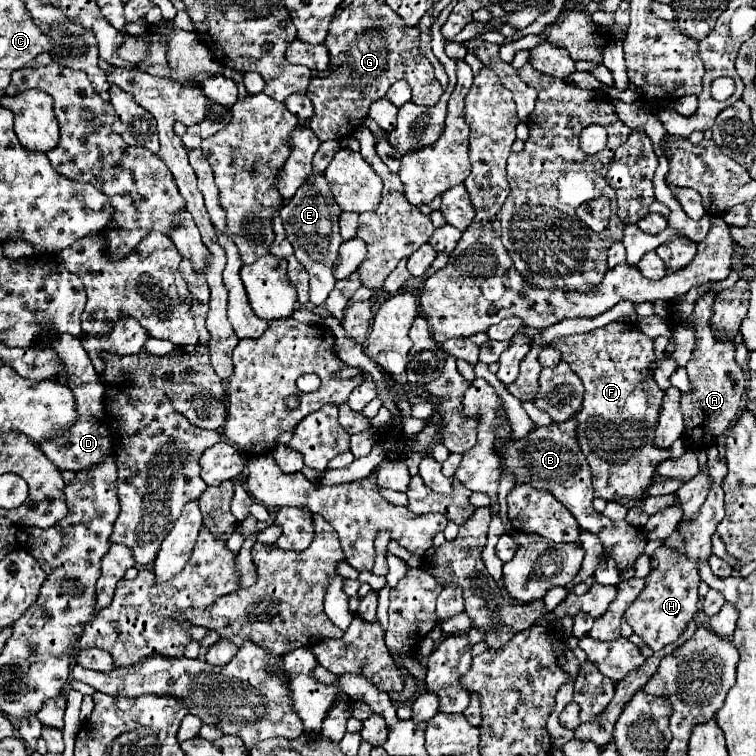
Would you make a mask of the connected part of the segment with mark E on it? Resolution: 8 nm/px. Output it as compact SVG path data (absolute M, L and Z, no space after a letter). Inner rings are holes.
M314 174L314 182L306 180L282 208L280 218L286 226L286 238L294 246L294 256L310 274L310 302L322 304L328 294L334 290L336 278L332 274L332 266L338 258L338 248L344 242L340 236L338 226L340 206L334 202L330 194L330 184L326 182L324 174Z

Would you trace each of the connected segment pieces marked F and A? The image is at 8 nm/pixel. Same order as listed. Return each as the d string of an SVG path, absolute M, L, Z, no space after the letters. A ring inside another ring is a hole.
M612 322L612 324L606 324L594 332L586 332L586 334L574 334L574 336L566 336L566 338L556 338L552 342L552 346L556 346L560 352L562 352L562 360L570 364L570 368L580 376L580 380L584 382L584 400L582 400L582 410L576 414L576 420L580 422L578 424L578 442L580 442L580 448L584 452L584 456L588 458L588 464L592 468L592 488L594 488L594 496L596 498L604 498L604 500L616 500L616 498L642 498L646 494L646 488L652 484L652 478L654 478L654 470L656 466L666 460L670 456L668 450L660 450L654 446L654 430L658 426L658 412L660 412L660 404L662 404L662 396L664 392L656 386L654 378L648 374L648 368L650 368L650 362L654 360L654 340L648 338L640 326L636 322Z
M732 270L730 276L726 280L714 282L706 294L702 294L702 298L698 298L694 312L682 320L682 326L694 326L696 332L696 344L694 344L694 352L692 358L686 366L690 382L692 382L692 390L690 392L682 392L682 416L684 416L684 432L682 436L686 436L688 446L692 450L706 450L708 446L716 444L718 438L732 428L736 414L740 412L740 402L742 402L742 394L746 388L746 376L742 366L734 360L734 352L736 352L736 344L734 338L716 338L712 326L710 326L710 318L712 318L712 304L718 292L734 286L738 282L738 272Z

